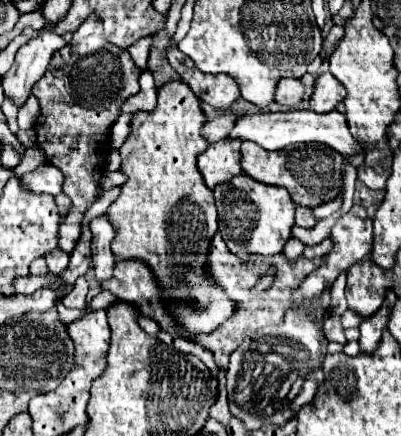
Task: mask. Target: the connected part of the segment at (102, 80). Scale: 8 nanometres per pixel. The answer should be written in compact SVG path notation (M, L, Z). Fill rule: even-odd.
M90 16L74 32L72 40L52 56L46 74L32 86L32 94L40 100L42 108L42 116L34 126L38 148L44 150L50 164L62 170L62 192L72 200L72 210L58 230L58 248L66 254L70 254L78 242L82 216L96 198L96 188L104 174L110 150L110 126L120 116L120 104L130 94L138 92L138 76L140 70L132 62L130 54L108 44L102 32L102 20L98 16Z

